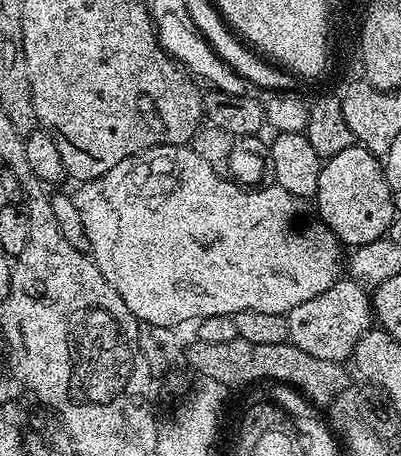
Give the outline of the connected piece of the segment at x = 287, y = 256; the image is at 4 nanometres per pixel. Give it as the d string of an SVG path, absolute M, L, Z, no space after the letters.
M162 145L140 151L137 155L126 157L126 161L118 161L110 173L101 179L90 179L79 184L74 191L72 200L78 209L78 217L82 217L82 229L86 229L88 251L96 267L114 285L118 297L126 301L126 309L137 321L150 322L152 325L179 328L179 323L191 324L206 317L231 315L235 317L243 311L257 311L258 313L278 313L287 315L302 301L310 301L310 297L318 297L318 293L326 293L330 285L334 285L342 275L342 244L330 228L322 222L319 214L310 206L309 200L299 199L286 189L275 185L264 185L259 189L245 189L221 172L215 171L210 161L202 161L198 153L190 145Z

